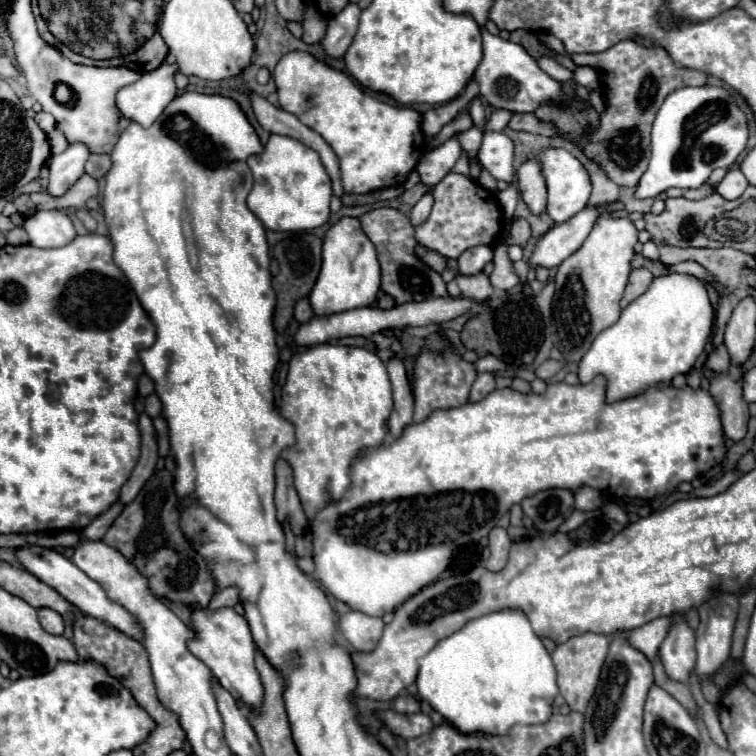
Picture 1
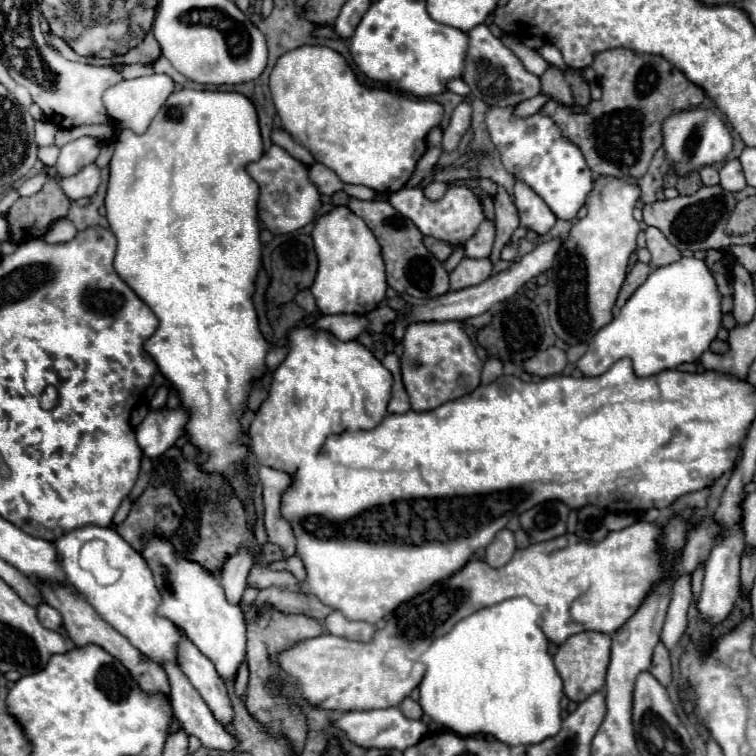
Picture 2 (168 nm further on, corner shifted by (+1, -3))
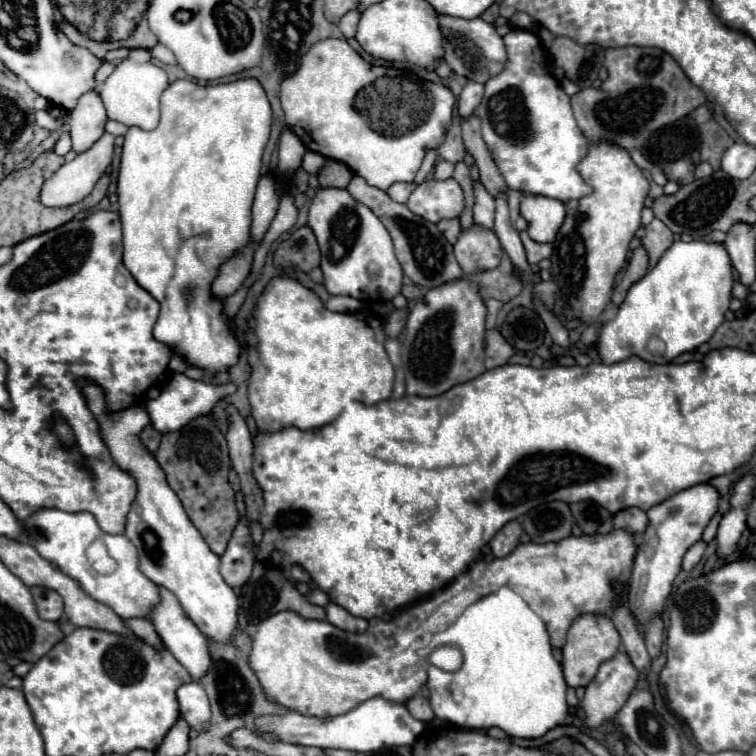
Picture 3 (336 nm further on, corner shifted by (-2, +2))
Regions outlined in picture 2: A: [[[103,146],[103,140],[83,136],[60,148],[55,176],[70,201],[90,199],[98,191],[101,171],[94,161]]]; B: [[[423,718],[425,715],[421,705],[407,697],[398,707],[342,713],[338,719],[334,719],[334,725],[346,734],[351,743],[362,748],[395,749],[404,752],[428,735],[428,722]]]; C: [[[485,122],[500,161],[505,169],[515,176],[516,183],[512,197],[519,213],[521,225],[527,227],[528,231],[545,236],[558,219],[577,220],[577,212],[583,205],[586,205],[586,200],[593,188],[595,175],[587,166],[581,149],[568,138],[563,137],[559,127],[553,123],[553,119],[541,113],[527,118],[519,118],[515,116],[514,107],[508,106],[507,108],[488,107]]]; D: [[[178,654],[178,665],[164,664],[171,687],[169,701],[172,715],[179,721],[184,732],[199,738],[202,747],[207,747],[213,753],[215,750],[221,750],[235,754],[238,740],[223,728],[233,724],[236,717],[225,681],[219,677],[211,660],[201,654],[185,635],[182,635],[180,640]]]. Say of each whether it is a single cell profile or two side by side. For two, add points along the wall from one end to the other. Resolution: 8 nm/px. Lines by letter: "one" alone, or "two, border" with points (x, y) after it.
A: two, border (93, 163), (85, 165), (74, 175), (63, 177), (59, 180)
B: two, border (398, 706), (398, 709), (405, 716), (422, 719)
C: two, border (516, 181), (520, 179), (529, 186), (544, 201), (557, 219)
D: two, border (178, 665), (177, 667), (199, 694), (211, 714), (223, 726)

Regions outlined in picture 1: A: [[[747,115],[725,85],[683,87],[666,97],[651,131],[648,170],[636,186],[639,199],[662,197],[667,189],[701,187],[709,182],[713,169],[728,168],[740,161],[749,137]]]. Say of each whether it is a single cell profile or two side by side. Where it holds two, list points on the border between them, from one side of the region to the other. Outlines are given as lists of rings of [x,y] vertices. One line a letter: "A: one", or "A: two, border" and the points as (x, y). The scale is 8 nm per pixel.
A: one

